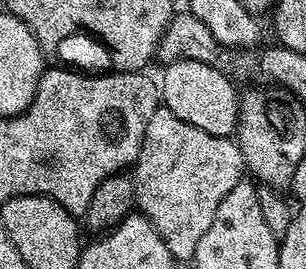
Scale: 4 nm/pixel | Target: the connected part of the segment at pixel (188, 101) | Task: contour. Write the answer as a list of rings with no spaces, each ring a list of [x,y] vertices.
[[[195,60],[173,61],[166,65],[165,70],[167,73],[164,74],[163,80],[161,79],[161,100],[170,112],[177,114],[177,118],[214,136],[231,136],[238,129],[241,92],[240,89],[235,89],[236,81],[226,71]]]

